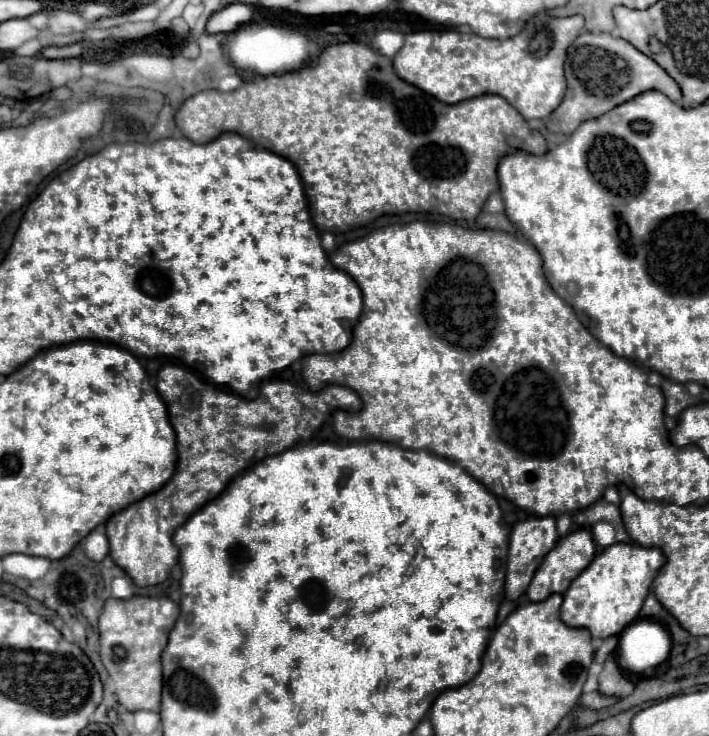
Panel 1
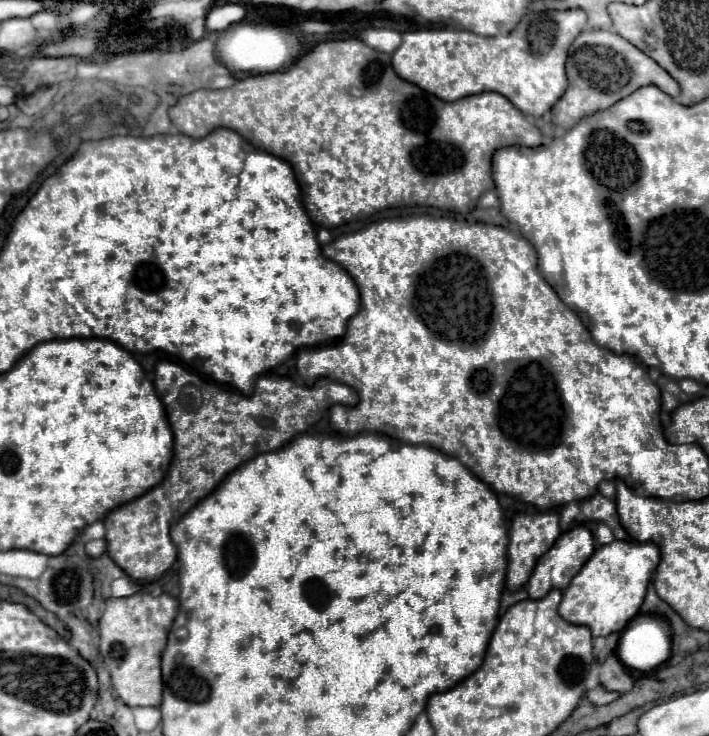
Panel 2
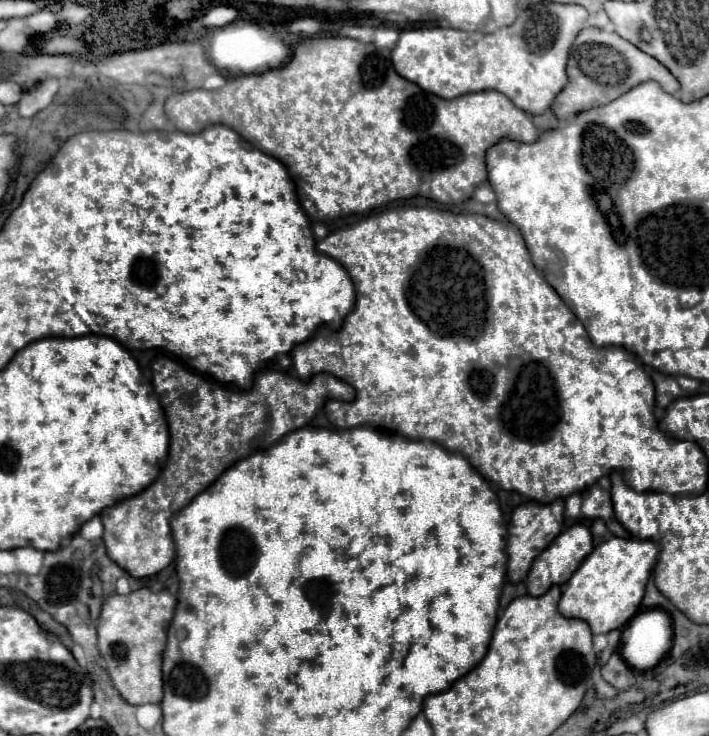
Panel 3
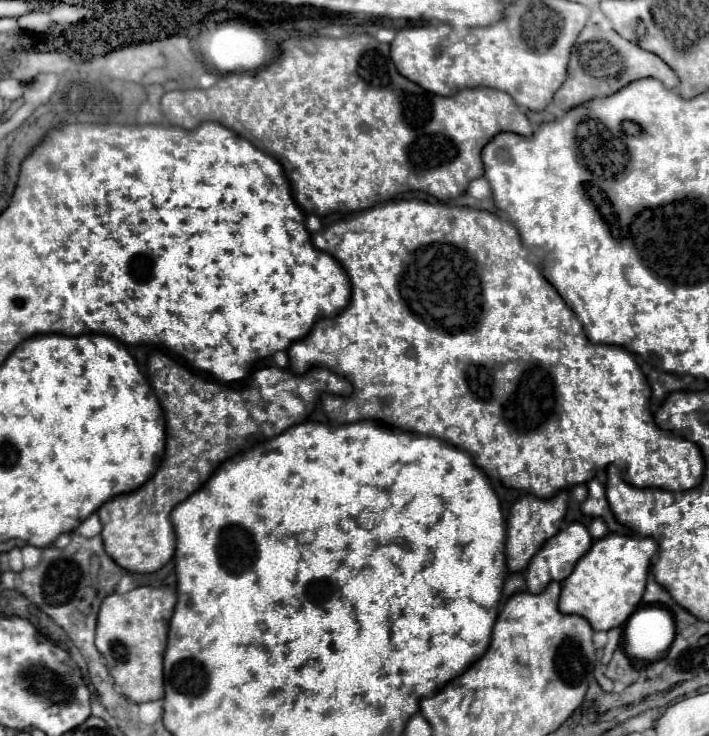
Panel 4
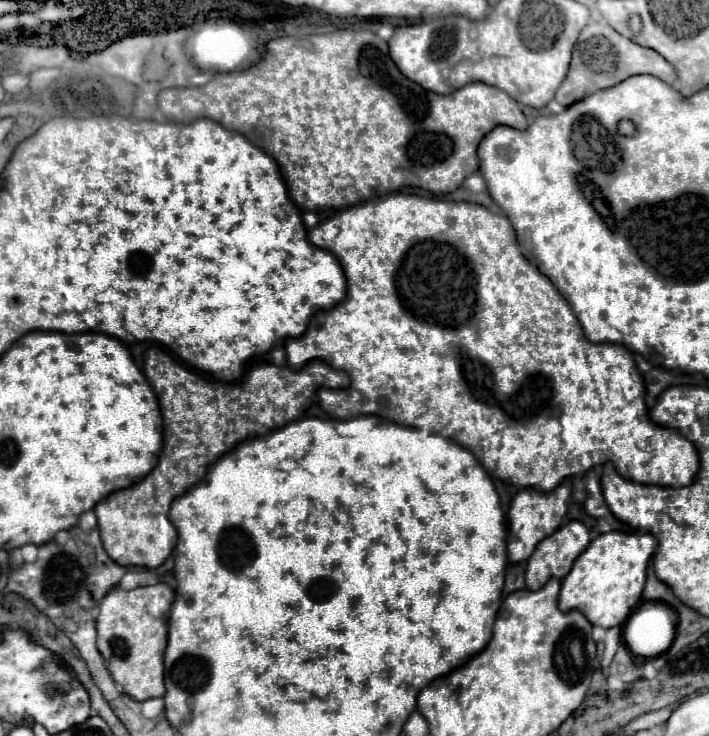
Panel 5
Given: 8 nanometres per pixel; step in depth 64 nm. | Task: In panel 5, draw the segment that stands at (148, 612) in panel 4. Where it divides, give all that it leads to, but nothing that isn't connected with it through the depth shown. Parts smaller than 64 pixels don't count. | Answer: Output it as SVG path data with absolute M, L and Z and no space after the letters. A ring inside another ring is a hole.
M160 582L154 586L122 590L116 586L110 590L98 606L96 632L98 650L106 660L106 666L134 700L148 700L164 696L164 650L166 650L166 628L170 606L174 602L174 590Z

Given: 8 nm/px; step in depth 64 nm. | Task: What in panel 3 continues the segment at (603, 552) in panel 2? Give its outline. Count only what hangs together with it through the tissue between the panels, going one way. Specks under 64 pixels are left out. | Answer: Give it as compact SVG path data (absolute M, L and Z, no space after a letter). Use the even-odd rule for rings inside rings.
M612 536L582 560L572 578L564 584L558 610L562 616L586 620L594 634L606 634L622 628L640 608L650 570L656 562L658 546L652 540Z

